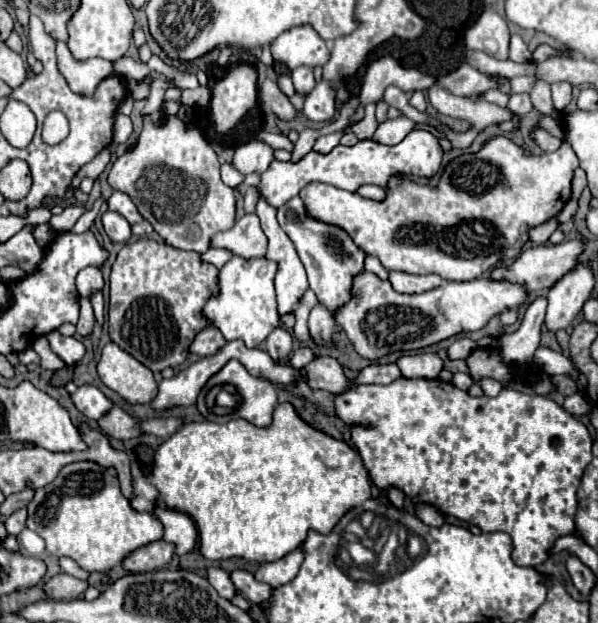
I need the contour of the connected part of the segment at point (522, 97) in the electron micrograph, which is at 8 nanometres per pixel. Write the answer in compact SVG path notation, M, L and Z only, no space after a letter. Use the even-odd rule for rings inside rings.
M514 94L508 102L508 108L514 112L514 122L518 122L518 118L526 112L532 110L532 102L530 102L530 96L528 94Z

